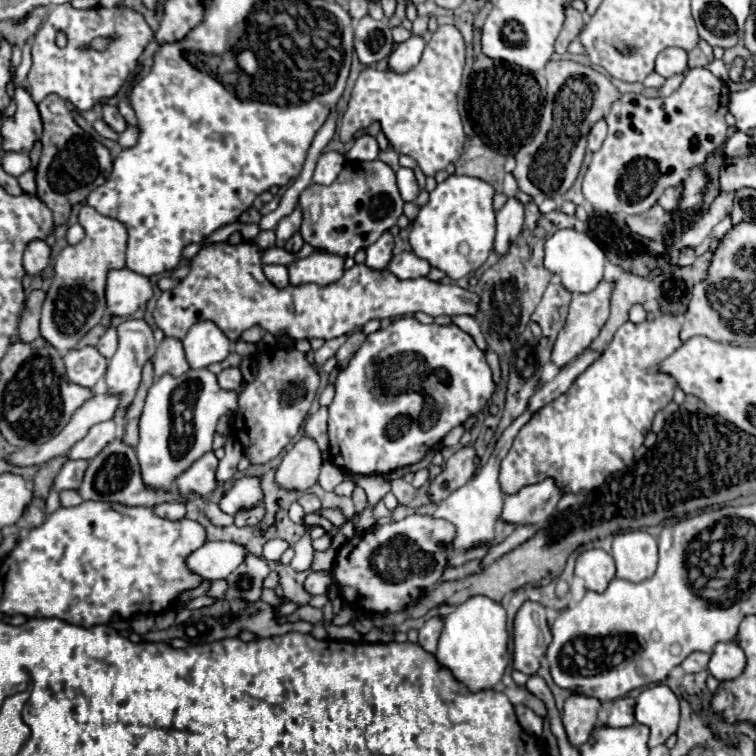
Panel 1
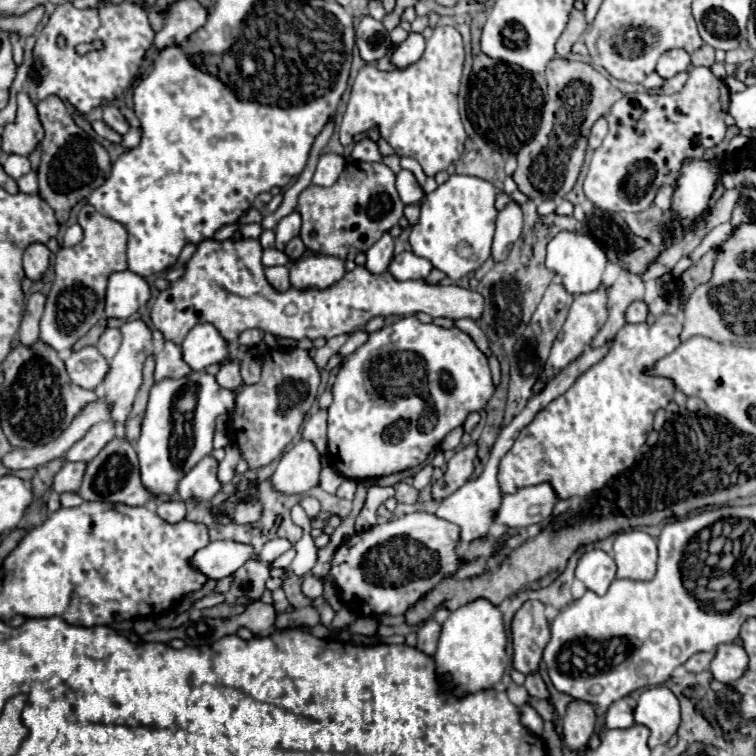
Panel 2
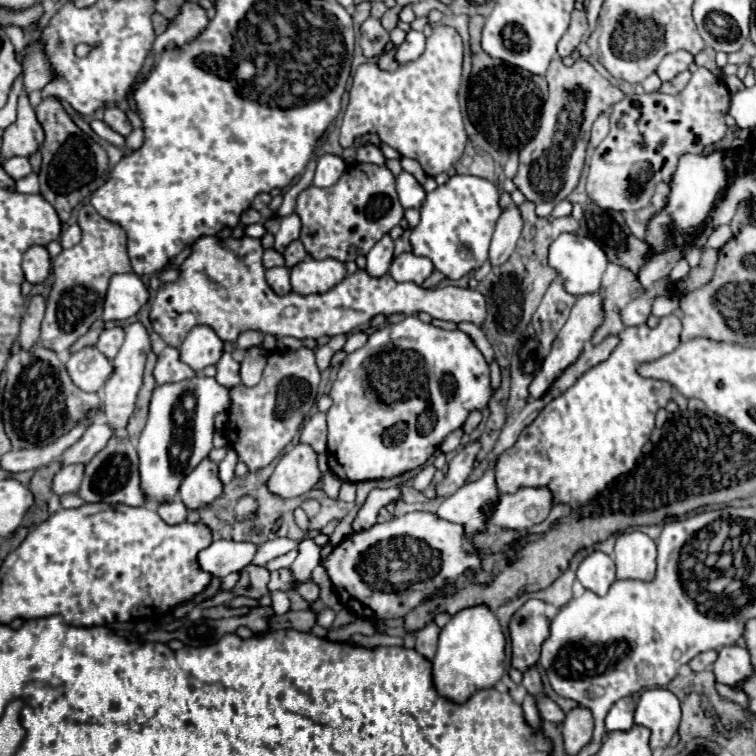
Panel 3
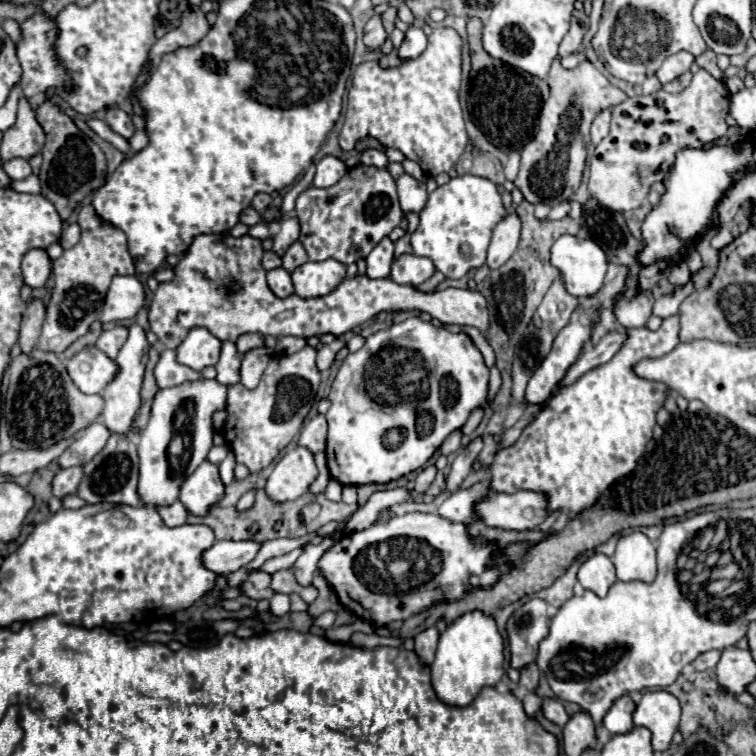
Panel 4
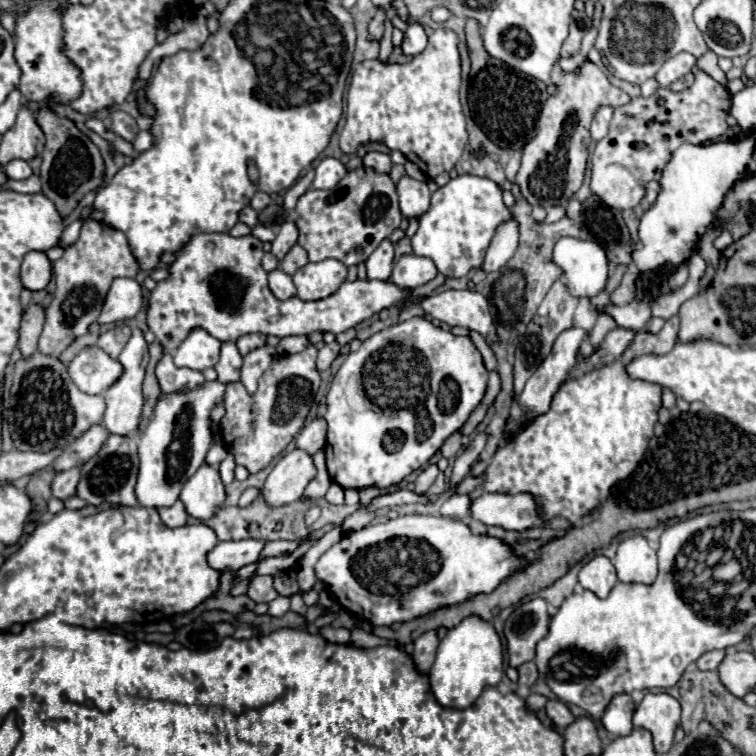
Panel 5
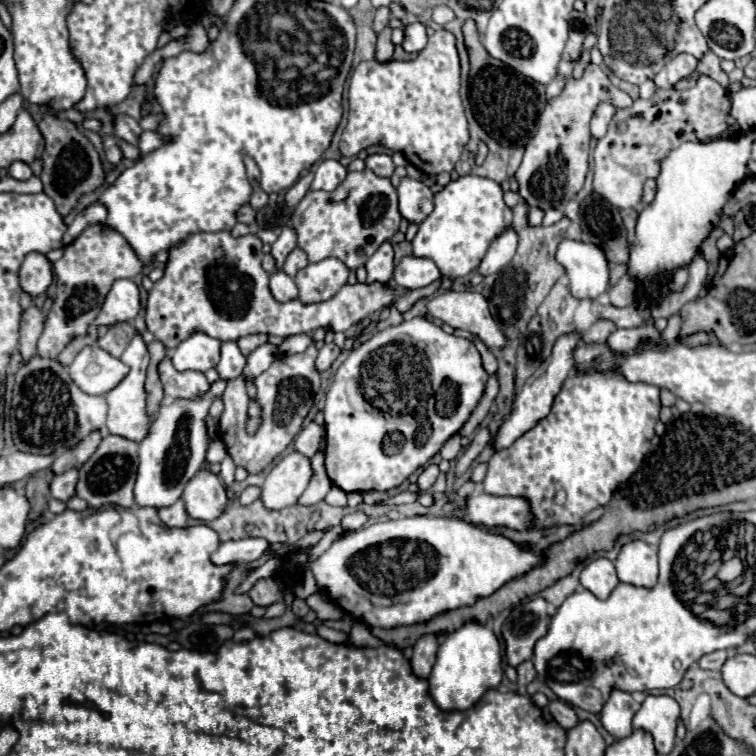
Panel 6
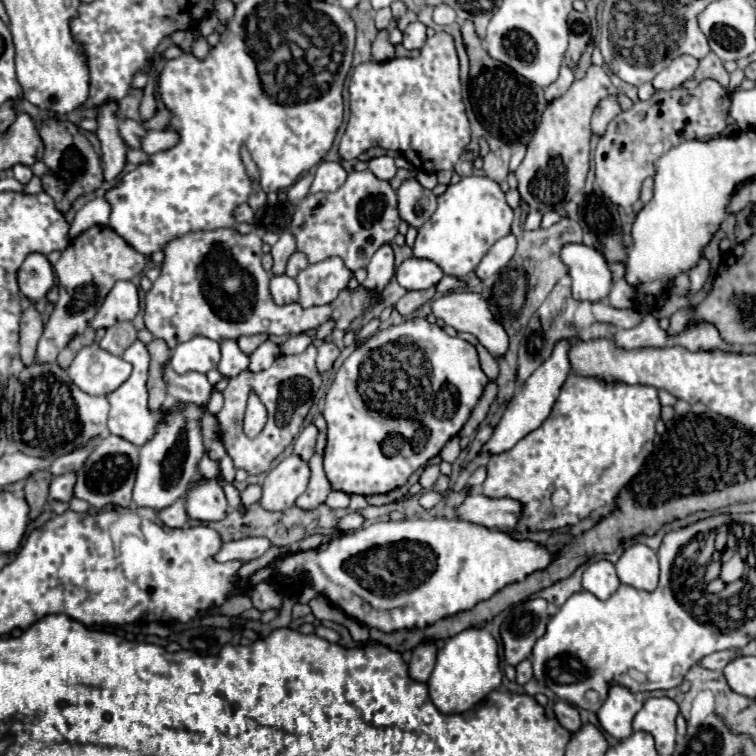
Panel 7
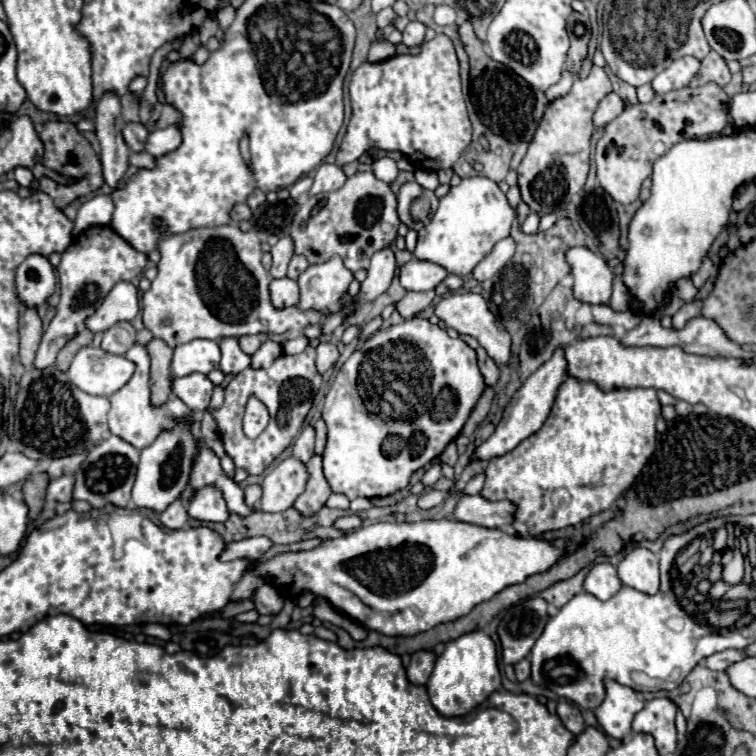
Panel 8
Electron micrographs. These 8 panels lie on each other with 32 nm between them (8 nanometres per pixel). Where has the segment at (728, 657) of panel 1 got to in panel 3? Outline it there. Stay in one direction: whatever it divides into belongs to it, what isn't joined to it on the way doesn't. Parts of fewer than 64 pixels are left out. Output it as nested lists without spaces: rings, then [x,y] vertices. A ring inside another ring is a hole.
[[[740,646],[722,648],[714,664],[714,674],[720,684],[730,686],[732,690],[742,690],[742,684],[754,674],[748,650]]]

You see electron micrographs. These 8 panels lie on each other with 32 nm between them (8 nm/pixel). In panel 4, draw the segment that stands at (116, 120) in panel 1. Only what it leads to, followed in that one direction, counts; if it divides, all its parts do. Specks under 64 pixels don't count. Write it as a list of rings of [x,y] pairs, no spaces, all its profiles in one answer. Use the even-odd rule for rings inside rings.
[[[108,108],[108,114],[106,114],[106,124],[120,136],[124,136],[126,140],[132,138],[132,134],[136,132],[134,124],[132,124],[132,118],[122,112],[122,110],[114,110],[114,108]]]

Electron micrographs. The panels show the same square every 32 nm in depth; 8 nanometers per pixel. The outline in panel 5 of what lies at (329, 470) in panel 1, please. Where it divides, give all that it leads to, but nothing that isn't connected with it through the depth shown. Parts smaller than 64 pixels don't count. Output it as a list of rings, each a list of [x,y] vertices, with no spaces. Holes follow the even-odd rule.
[[[332,482],[330,490],[328,490],[328,494],[326,494],[326,500],[328,500],[330,504],[336,504],[336,506],[344,504],[344,490],[342,490],[336,482]]]

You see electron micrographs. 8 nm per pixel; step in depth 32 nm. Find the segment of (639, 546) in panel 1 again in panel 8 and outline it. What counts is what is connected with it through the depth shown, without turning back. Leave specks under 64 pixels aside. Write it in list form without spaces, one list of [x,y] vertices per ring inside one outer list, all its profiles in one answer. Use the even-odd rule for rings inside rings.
[[[634,548],[618,564],[618,576],[624,586],[652,596],[660,588],[658,558],[646,548]]]

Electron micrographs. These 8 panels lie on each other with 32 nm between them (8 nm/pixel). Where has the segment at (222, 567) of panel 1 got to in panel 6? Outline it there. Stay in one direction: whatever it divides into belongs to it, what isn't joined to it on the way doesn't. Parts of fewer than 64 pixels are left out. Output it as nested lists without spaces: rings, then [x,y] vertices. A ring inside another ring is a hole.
[[[248,538],[248,540],[230,540],[230,542],[222,542],[220,548],[212,554],[212,562],[214,564],[244,564],[244,562],[252,562],[256,558],[260,558],[266,550],[268,550],[268,540],[260,540],[260,538]]]

